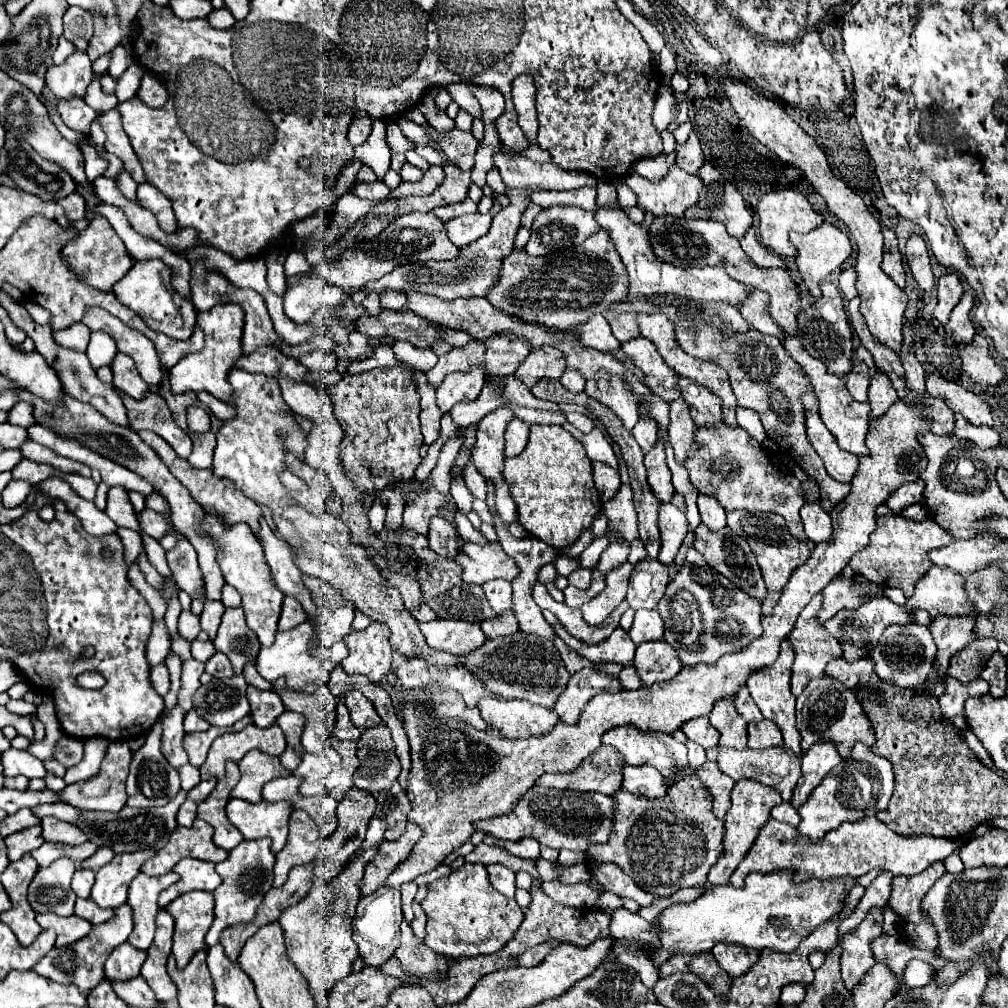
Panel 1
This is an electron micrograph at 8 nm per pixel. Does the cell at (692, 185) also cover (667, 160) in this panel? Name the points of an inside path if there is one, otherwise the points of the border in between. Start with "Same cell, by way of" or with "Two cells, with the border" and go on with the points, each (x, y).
Two cells, with the border (632, 170), (656, 183), (662, 180), (670, 171), (670, 166), (673, 166), (675, 163)

